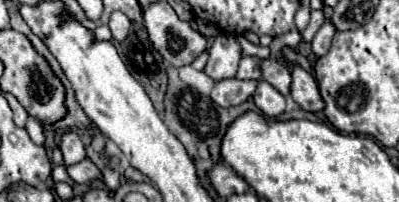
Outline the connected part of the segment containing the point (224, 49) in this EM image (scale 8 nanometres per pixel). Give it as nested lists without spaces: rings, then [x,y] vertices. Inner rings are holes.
[[[221,33],[215,37],[209,49],[209,61],[207,61],[205,73],[213,81],[235,77],[239,61],[241,61],[241,45],[237,41],[237,35]]]

